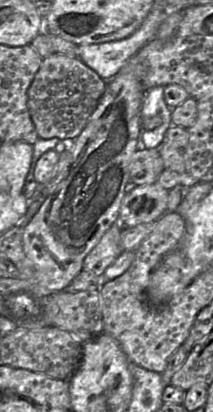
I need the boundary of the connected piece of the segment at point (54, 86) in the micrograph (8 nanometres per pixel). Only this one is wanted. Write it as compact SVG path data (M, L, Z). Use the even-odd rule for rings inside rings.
M52 54L43 59L28 91L27 108L42 139L74 140L86 126L107 82L79 58Z

